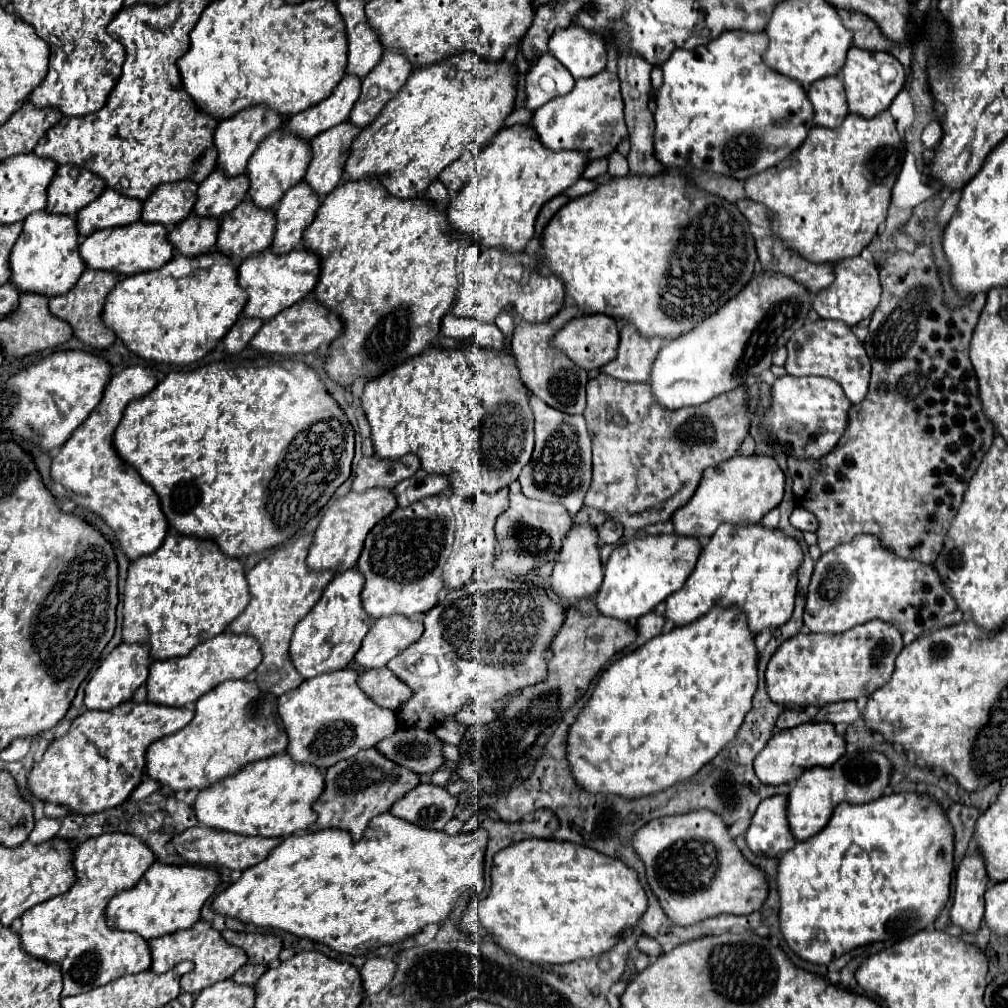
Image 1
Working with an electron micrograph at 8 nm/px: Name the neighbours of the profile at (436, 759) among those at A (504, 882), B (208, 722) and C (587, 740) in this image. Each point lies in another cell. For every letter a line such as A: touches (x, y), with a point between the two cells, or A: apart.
A: apart
B: apart
C: apart

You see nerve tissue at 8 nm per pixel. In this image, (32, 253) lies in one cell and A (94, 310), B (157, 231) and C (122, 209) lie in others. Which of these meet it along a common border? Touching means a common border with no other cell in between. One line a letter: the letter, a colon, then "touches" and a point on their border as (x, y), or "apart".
A: touches (71, 288)
B: touches (81, 256)
C: touches (77, 228)

